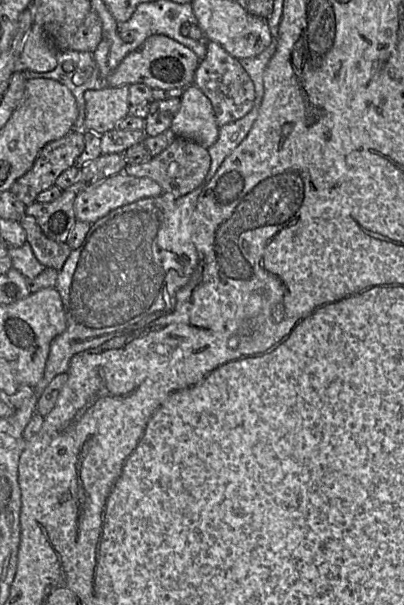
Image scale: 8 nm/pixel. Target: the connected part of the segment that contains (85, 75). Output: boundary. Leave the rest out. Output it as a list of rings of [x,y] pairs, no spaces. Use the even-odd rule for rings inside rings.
[[[70,49],[63,50],[57,54],[57,66],[49,72],[33,72],[25,70],[22,72],[26,80],[33,78],[52,79],[65,85],[75,98],[78,116],[73,129],[84,129],[85,120],[85,99],[84,94],[87,90],[98,90],[104,85],[101,80],[98,67],[95,63],[93,53],[80,52]],[[71,61],[74,69],[66,71],[62,68],[63,62]]]

